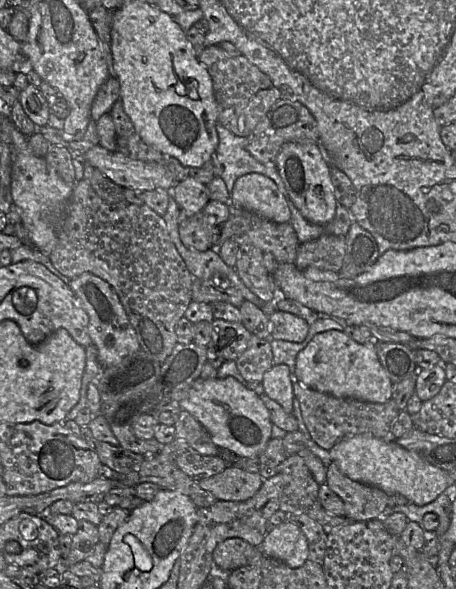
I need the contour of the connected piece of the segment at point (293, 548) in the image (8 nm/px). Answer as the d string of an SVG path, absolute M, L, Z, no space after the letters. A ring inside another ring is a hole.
M288 520L265 536L260 550L291 568L301 567L309 555L308 541L297 524Z

